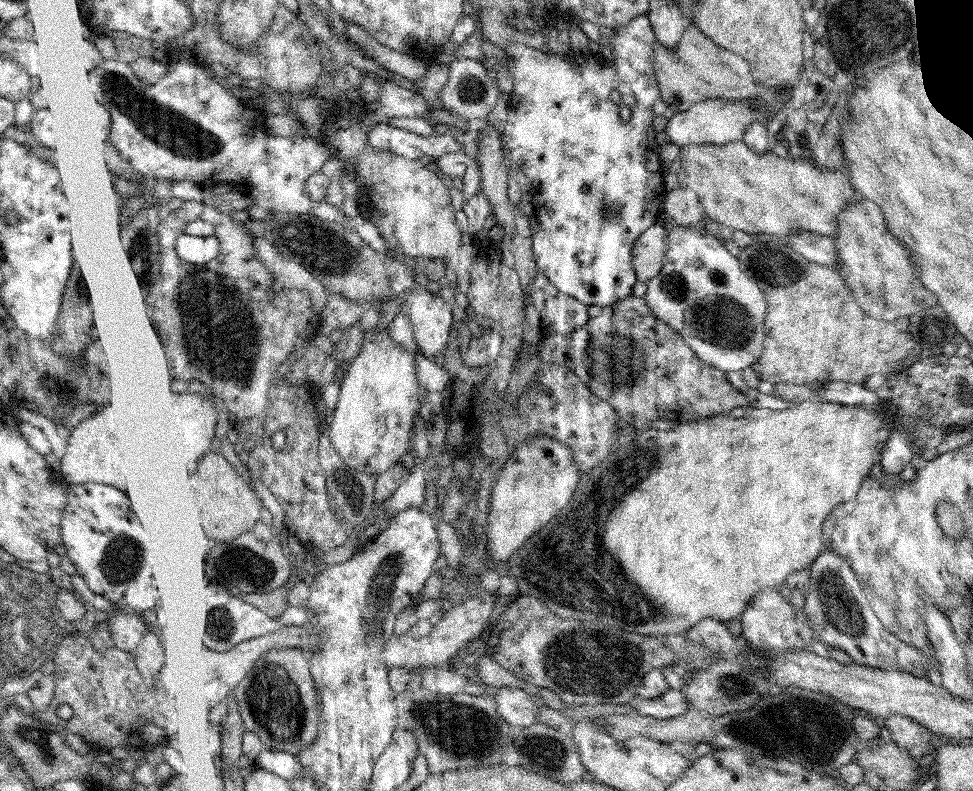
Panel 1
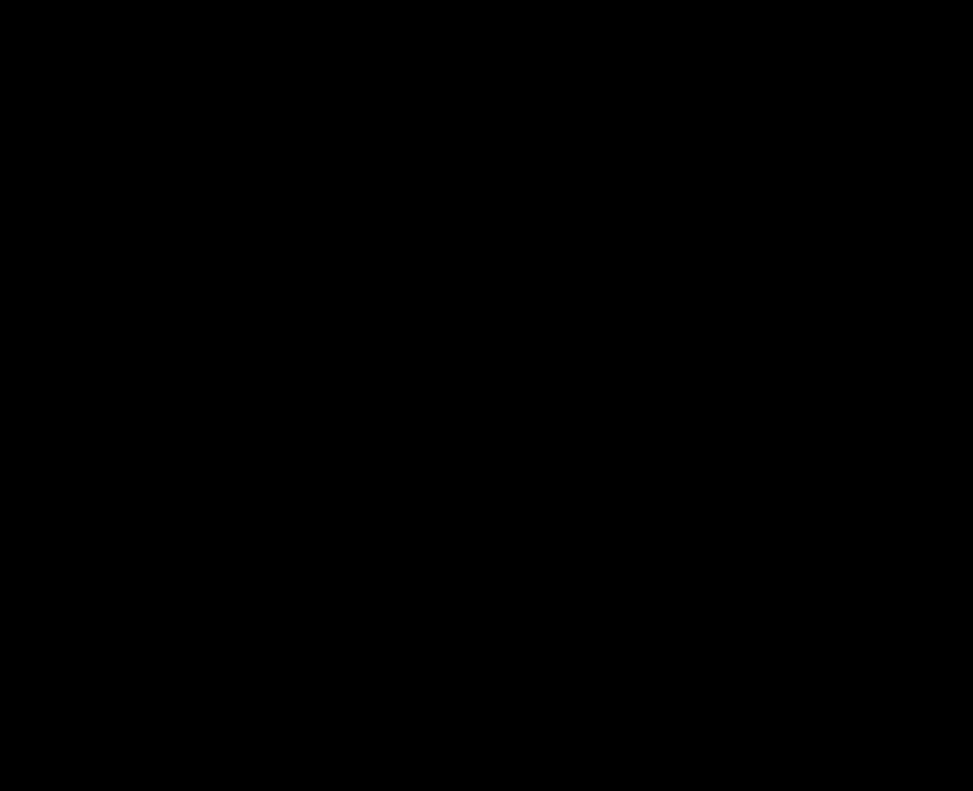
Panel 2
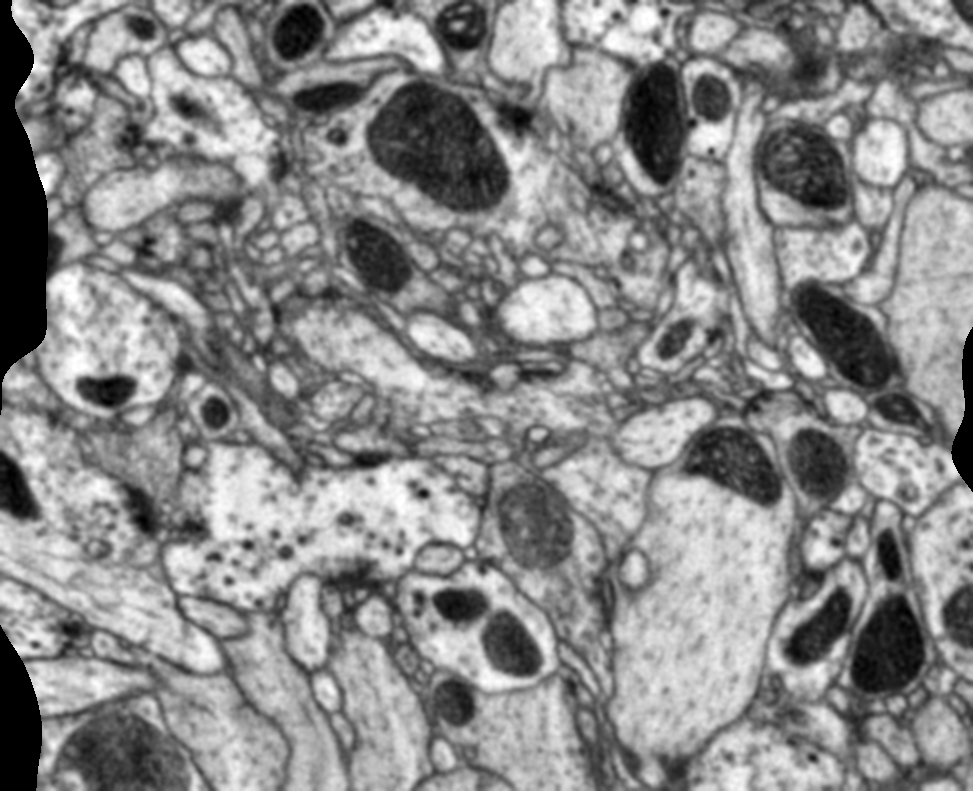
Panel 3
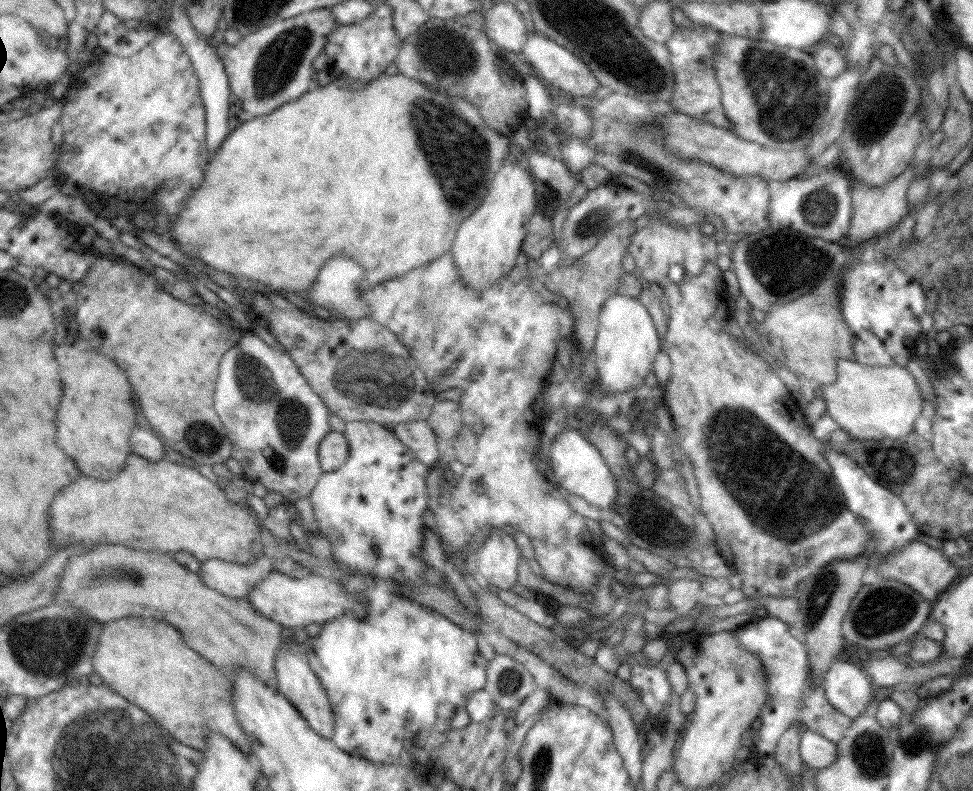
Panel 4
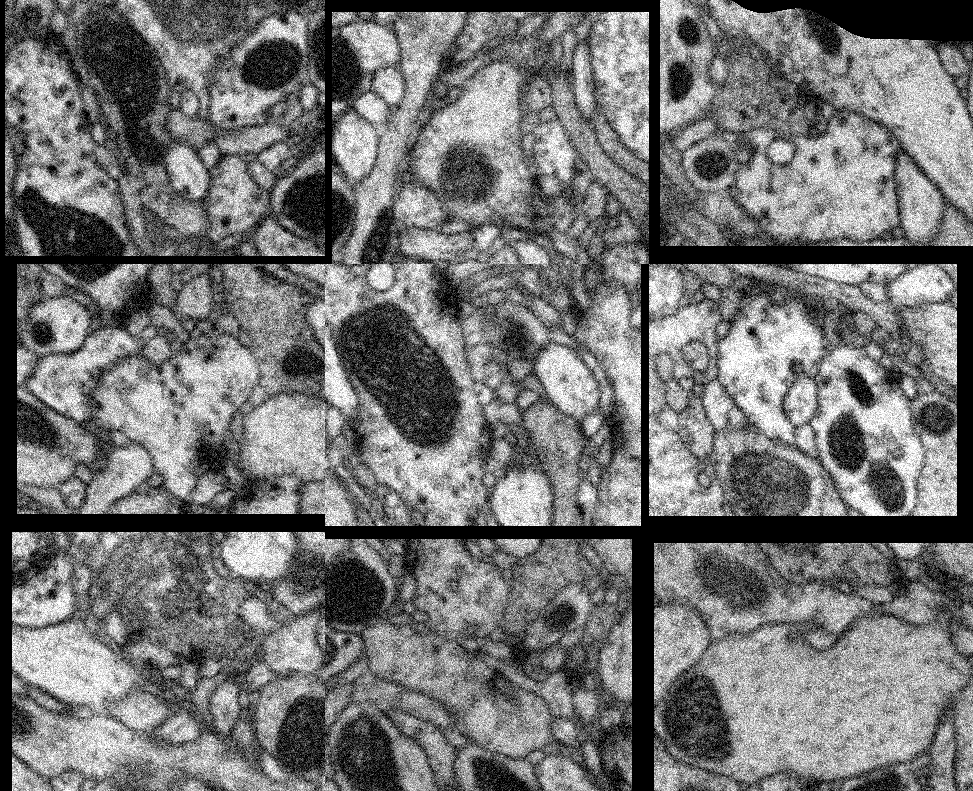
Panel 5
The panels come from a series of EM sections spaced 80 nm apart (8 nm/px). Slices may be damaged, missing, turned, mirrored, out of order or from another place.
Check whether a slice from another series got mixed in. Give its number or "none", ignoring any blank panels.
none

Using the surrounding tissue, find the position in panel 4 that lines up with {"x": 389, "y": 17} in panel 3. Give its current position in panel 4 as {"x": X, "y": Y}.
{"x": 912, "y": 532}

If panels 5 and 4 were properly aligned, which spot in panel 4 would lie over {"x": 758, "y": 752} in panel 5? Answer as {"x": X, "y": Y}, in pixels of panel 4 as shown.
{"x": 386, "y": 111}

